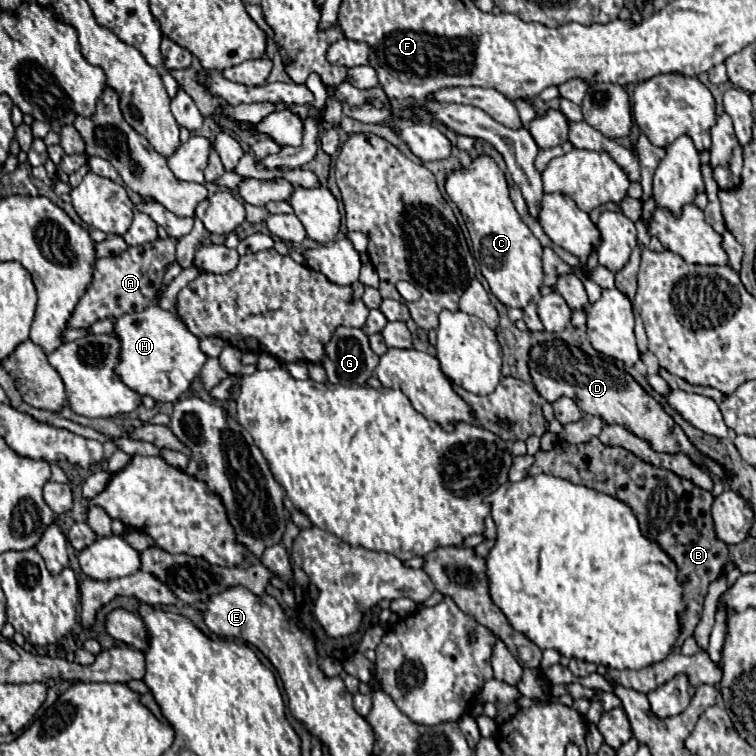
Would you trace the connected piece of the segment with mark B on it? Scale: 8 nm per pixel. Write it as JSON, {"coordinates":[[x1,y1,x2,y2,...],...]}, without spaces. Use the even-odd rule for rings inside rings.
{"coordinates":[[592,438,590,442,584,444,556,442,556,446,550,452,540,450,534,458,536,462,530,469,530,476,544,472,550,476,564,478,572,484,584,484,588,488,594,488,628,504,640,522,642,534,658,542,666,550,666,554,674,558,680,570,678,582,684,588,684,602,686,602,686,612,680,618,682,624,682,634,678,638,680,648,682,642,694,634,694,628,700,622,702,604,708,594,710,582,718,578,722,566,730,560,728,546,716,536,712,524,712,510,710,510,714,500,712,492,696,488,696,484,684,480,682,476,676,476,674,472,656,468,654,464,640,460,626,448,604,446,598,438]]}

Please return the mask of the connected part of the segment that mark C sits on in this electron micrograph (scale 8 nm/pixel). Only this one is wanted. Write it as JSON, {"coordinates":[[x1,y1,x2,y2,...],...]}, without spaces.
{"coordinates":[[480,154,470,166,448,172,446,192,462,212,472,240,474,258,482,276,490,284,492,294,504,306,514,308,524,308,530,300,538,298,542,286,542,244,518,216,514,202,510,200,508,182,496,160,488,154]]}

